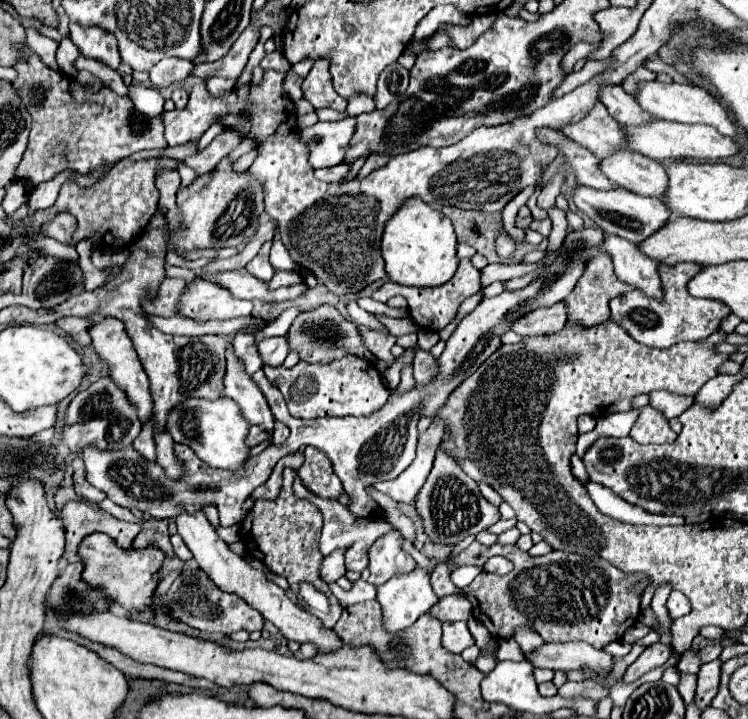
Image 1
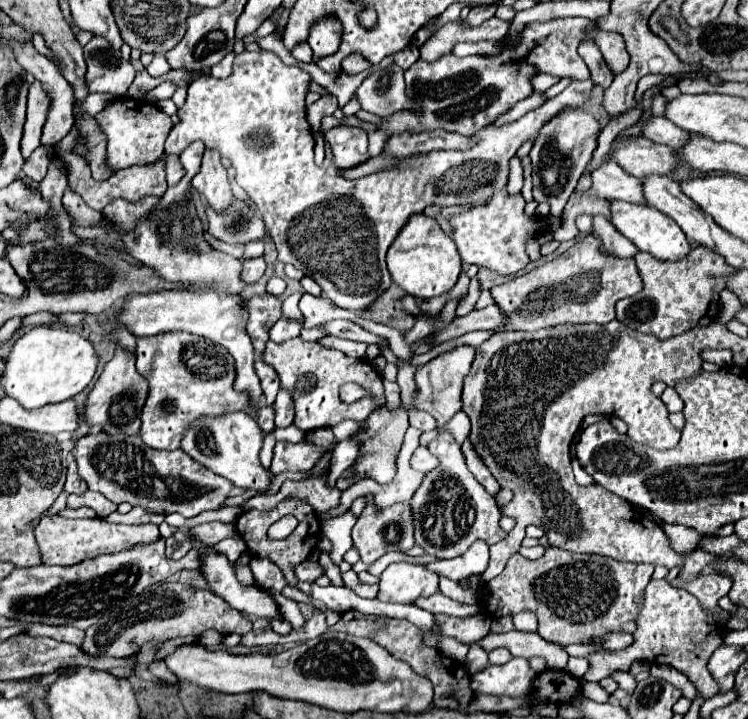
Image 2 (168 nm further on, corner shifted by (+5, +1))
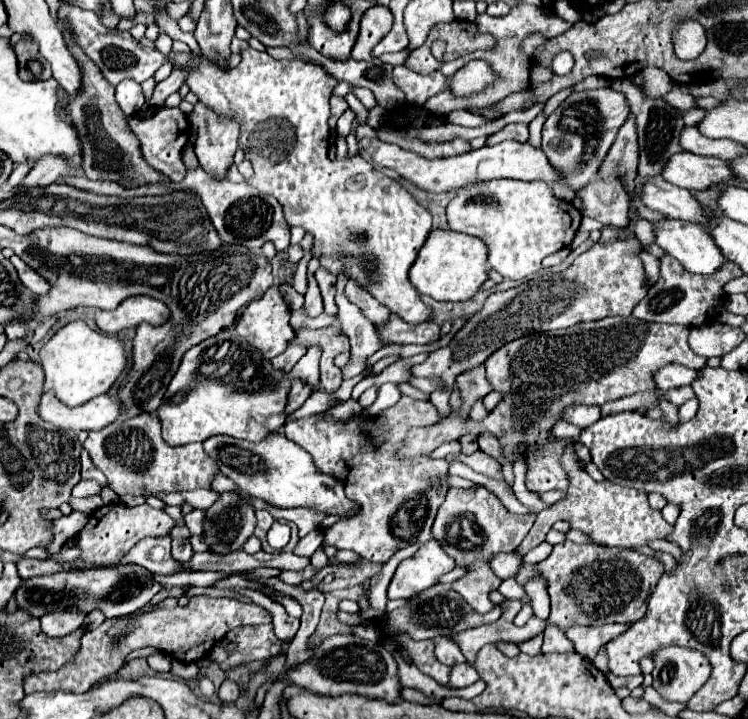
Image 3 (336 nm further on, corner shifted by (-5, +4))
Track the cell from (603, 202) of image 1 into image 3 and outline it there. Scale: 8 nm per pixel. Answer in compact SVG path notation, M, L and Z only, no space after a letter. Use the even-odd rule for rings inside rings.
M662 218L652 222L652 228L656 244L676 258L688 272L712 274L722 266L724 256L720 248L714 246L714 240L700 224Z

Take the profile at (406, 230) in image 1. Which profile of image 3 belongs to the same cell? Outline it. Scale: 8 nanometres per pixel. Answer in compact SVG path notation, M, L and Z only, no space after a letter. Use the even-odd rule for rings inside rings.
M434 228L422 244L412 268L410 268L410 282L418 290L418 294L426 294L434 300L442 302L460 302L472 298L482 282L488 278L488 262L486 262L486 246L482 240L460 234L454 230L440 230Z

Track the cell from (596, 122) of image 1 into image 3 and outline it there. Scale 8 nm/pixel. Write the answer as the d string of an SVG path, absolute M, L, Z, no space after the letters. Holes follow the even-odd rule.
M678 152L668 158L662 168L662 178L686 190L704 190L718 182L732 178L732 170L720 158L698 156L692 152Z

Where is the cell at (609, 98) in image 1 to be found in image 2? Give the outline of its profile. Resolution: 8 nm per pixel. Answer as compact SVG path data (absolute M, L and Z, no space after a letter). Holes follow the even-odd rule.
M650 117L650 121L644 125L644 137L652 139L654 143L664 143L672 149L678 149L688 143L690 133L682 131L666 117Z

